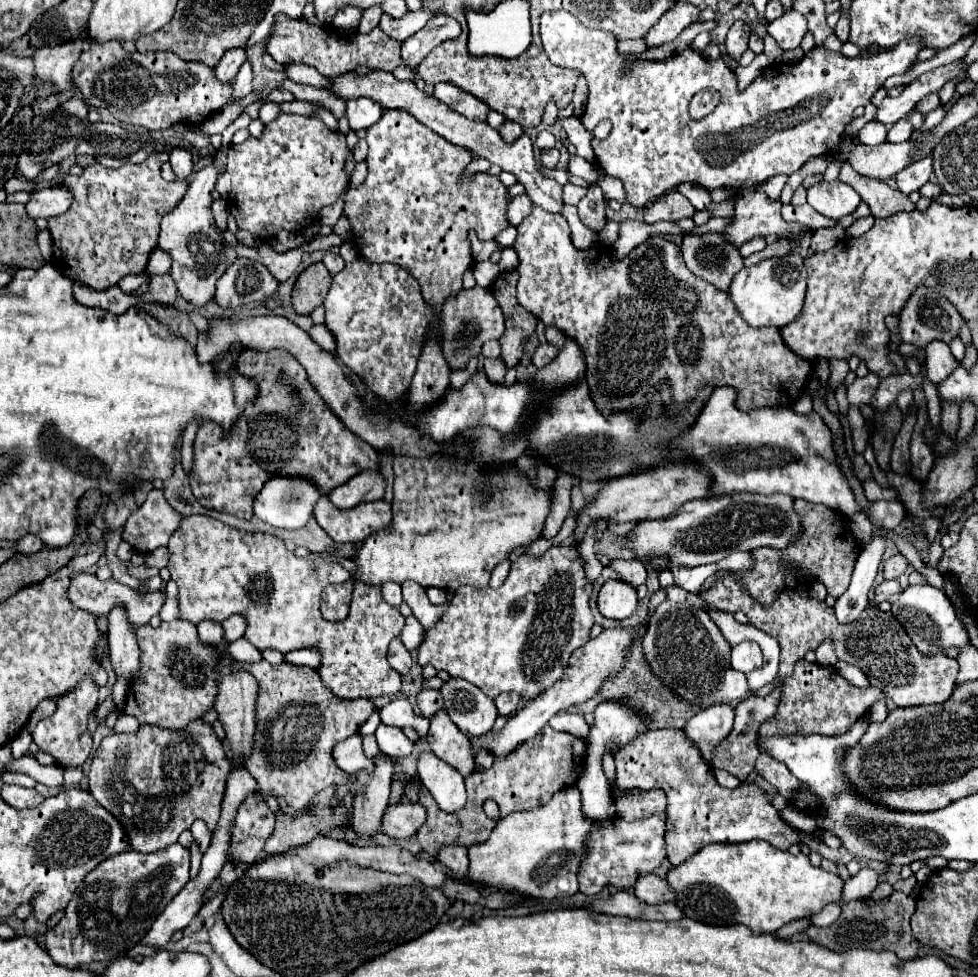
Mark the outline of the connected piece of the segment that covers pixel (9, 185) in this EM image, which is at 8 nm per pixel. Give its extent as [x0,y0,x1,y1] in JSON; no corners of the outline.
[4,177,35,195]

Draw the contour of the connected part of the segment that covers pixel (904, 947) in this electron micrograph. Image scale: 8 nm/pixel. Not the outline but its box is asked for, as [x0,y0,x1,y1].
[806,892,918,960]

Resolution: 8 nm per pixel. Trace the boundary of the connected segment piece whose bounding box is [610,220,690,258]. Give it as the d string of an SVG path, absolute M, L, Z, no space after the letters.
M622 222L620 224L620 236L618 240L610 246L614 252L614 258L624 258L630 250L634 250L638 244L642 244L648 236L652 234L690 234L682 230L674 222L658 222L658 224L646 224L646 222Z

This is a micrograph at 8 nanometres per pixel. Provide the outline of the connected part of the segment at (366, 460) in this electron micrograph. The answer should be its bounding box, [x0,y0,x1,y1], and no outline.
[190,348,380,520]

